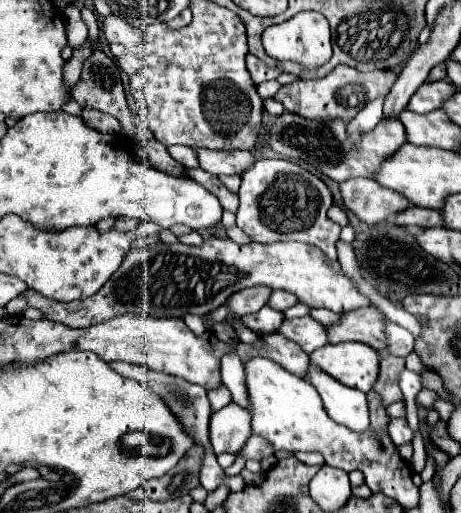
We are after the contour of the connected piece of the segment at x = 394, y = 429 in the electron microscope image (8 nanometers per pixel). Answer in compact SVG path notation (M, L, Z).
M393 418L391 420L391 424L389 424L389 436L391 436L391 440L397 446L411 444L411 440L413 440L413 432L411 432L411 428L409 428L409 424L407 424L405 418Z

